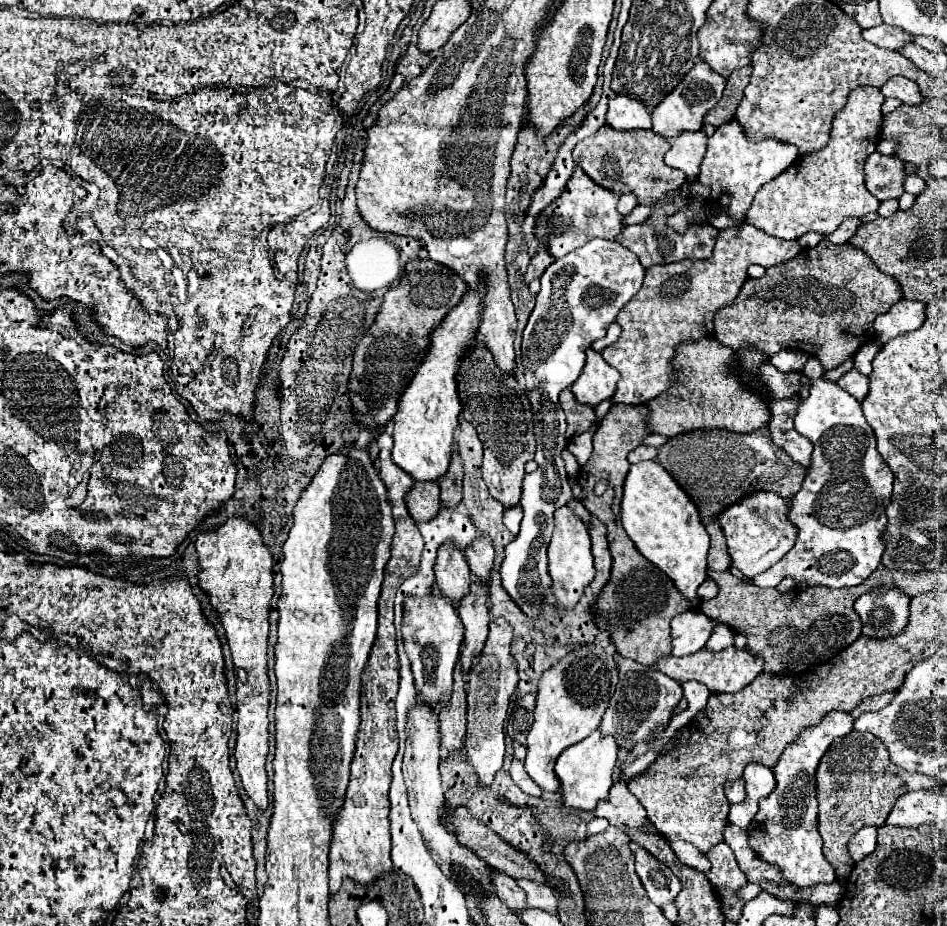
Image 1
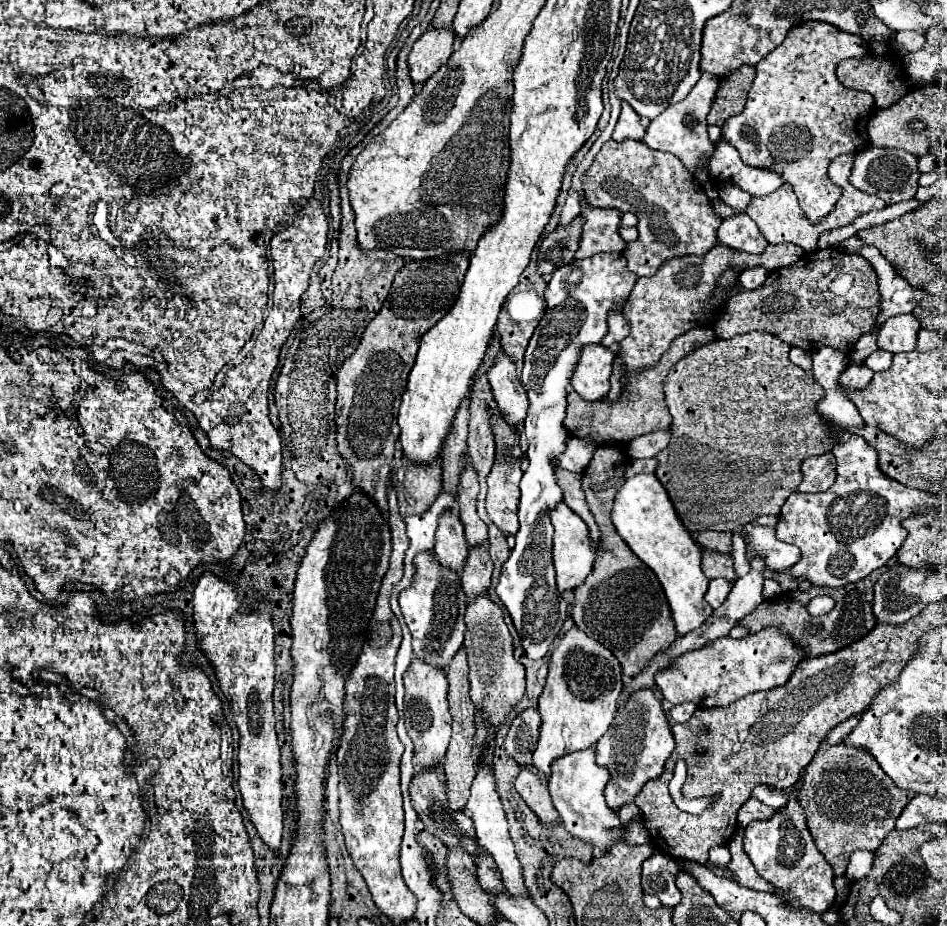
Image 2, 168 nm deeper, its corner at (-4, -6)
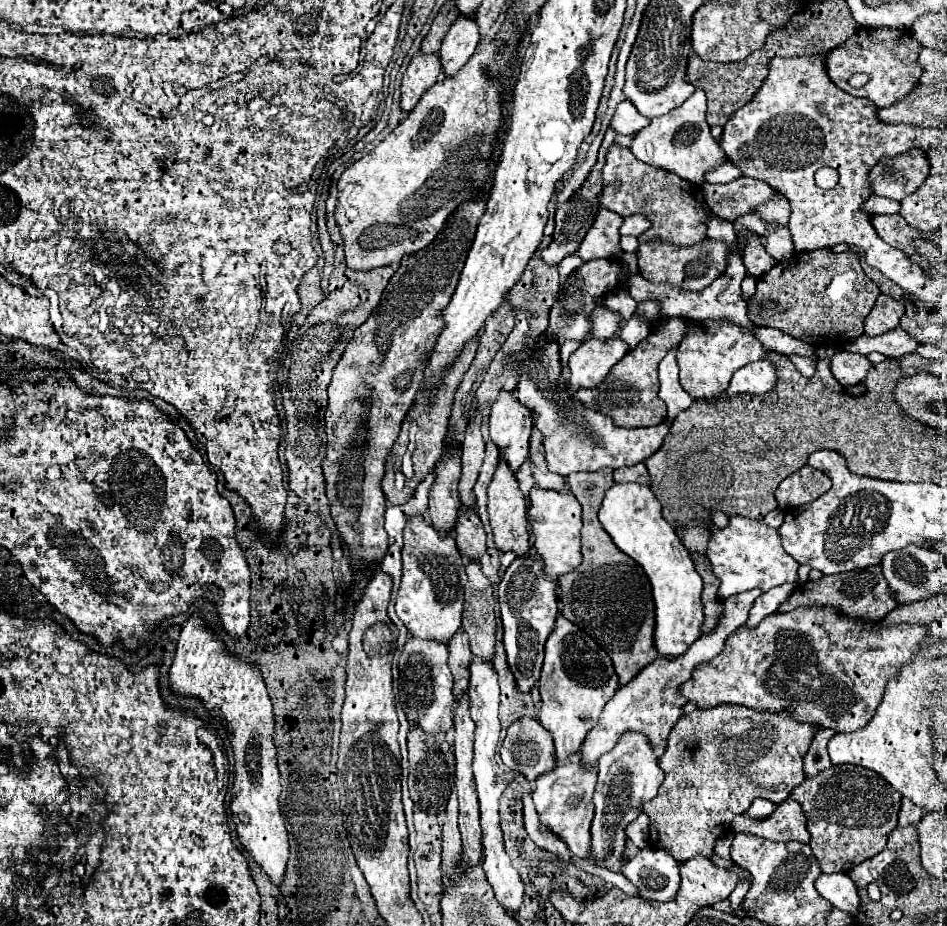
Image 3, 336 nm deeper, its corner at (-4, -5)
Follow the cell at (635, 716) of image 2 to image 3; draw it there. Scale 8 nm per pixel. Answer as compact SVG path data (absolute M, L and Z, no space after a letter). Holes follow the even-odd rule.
M638 732L624 734L614 746L614 752L608 752L600 758L598 784L592 798L596 804L596 814L590 828L592 860L596 866L602 866L612 872L618 868L618 864L624 860L624 848L628 842L626 826L638 818L638 814L642 812L642 804L658 794L662 780L662 768L658 766L654 750L646 736Z

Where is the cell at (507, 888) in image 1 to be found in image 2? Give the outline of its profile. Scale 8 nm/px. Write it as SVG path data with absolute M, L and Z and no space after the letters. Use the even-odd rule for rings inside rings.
M480 849L480 857L476 859L476 867L478 867L478 881L486 893L496 897L498 893L506 891L506 887L502 885L502 879L498 877L498 869L494 869L494 859L484 849Z

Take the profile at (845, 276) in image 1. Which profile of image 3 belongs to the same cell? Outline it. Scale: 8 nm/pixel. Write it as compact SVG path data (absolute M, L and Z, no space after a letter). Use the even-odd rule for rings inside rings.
M830 248L796 252L790 260L778 262L756 282L756 294L748 300L748 316L758 326L778 328L814 348L844 348L864 334L864 318L870 314L880 288L866 278L858 252L834 254Z

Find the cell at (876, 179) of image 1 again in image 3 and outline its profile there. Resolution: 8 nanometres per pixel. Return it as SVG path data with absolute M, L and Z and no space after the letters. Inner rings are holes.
M910 150L896 158L886 158L870 170L870 184L876 196L902 200L904 196L918 190L928 178L930 162L926 152Z

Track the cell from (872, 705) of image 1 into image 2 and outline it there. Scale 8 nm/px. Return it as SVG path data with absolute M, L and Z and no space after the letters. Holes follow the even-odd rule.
M854 715L854 717L850 717L850 719L846 719L842 725L836 725L830 733L828 733L828 737L826 737L826 741L830 743L830 745L836 745L836 743L842 743L842 739L844 737L848 737L850 735L850 731L856 727L856 723L860 721L860 715Z

